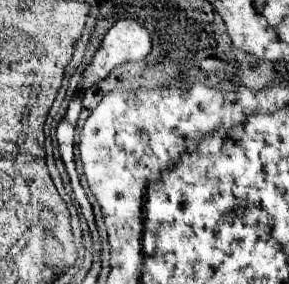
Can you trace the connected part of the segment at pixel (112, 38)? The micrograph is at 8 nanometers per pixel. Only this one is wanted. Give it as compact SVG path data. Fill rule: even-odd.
M132 19L116 21L104 35L104 41L94 55L94 61L84 71L84 77L106 79L108 73L126 61L140 61L152 49L150 33Z

